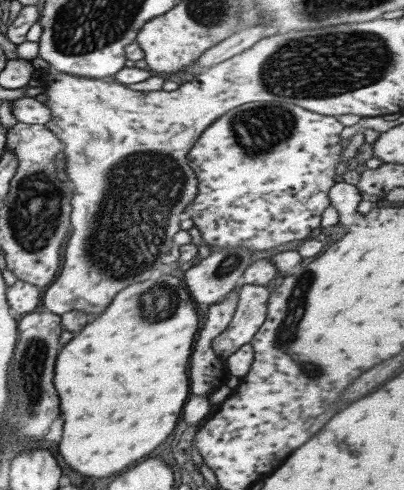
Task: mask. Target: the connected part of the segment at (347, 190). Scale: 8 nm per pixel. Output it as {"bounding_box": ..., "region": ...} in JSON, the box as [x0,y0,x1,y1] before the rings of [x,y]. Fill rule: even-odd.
{"bounding_box":[328,182,362,227],"region":[[[336,182],[328,193],[330,206],[334,206],[340,215],[340,221],[344,227],[356,225],[360,221],[358,205],[362,200],[362,193],[357,185],[346,182]]]}

